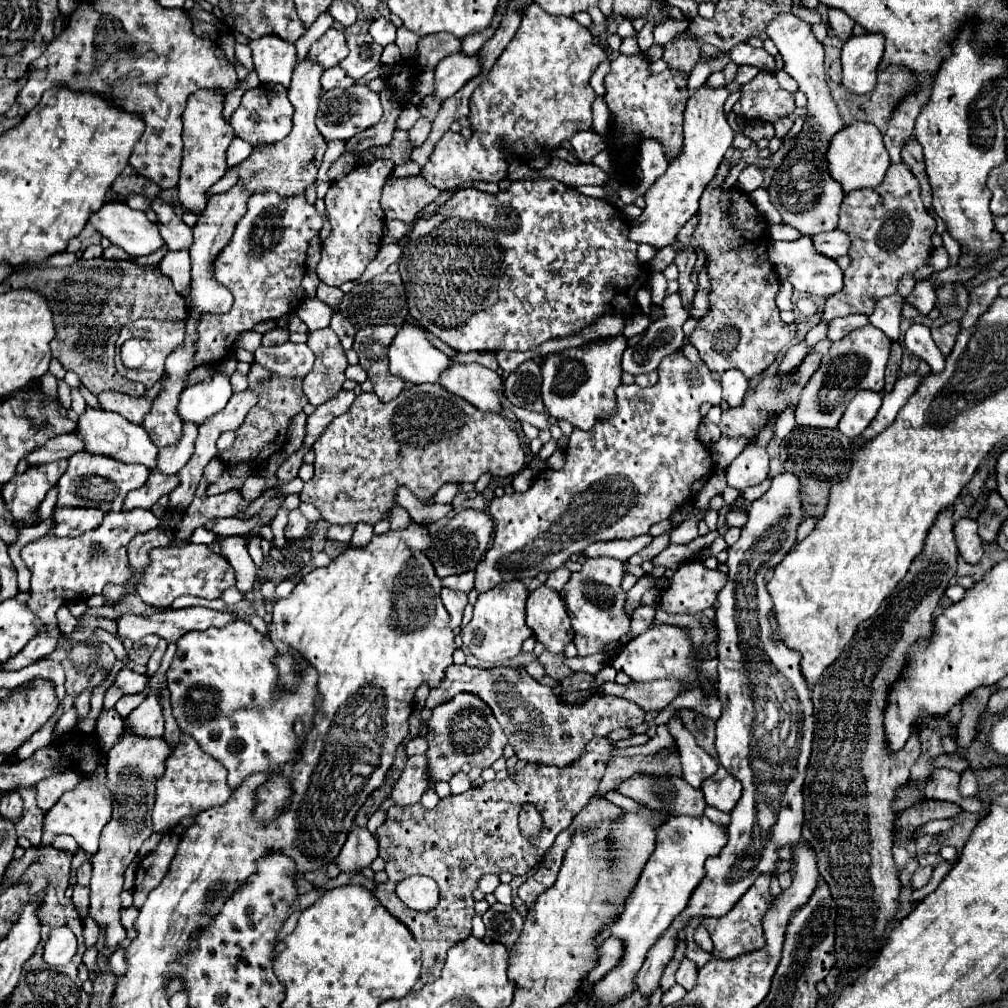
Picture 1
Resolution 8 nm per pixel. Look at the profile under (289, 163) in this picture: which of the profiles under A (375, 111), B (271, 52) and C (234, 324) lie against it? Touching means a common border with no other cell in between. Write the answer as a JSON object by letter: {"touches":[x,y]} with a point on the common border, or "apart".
{"A":{"touches":[315,118]},"B":{"touches":[293,70]},"C":{"touches":[278,192]}}

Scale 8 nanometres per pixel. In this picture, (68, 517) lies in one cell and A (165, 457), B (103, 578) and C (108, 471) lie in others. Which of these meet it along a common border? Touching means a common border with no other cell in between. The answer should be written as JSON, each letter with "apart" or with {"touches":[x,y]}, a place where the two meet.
{"A":"apart","B":{"touches":[81,534]},"C":{"touches":[81,507]}}

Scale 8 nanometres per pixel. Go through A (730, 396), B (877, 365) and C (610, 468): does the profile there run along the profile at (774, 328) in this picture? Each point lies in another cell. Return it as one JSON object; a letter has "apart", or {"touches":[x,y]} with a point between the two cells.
{"A":{"touches":[738,370]},"B":"apart","C":{"touches":[706,365]}}

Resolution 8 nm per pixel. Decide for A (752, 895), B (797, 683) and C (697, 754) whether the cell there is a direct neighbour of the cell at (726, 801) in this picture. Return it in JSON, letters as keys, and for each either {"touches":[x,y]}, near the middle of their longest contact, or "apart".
{"A":"apart","B":{"touches":[738,780]},"C":{"touches":[709,777]}}

